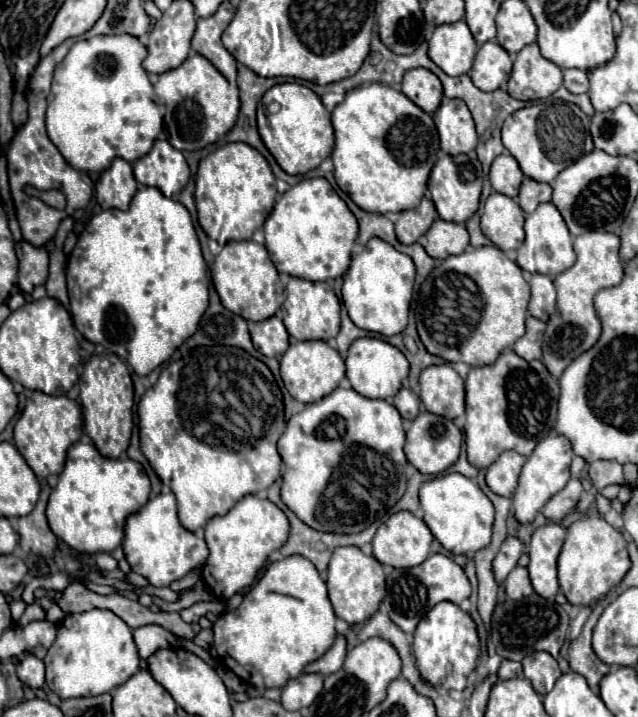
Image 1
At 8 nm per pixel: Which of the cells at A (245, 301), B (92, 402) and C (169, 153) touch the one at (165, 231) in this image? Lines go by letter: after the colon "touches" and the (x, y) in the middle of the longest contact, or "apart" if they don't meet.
A: touches (208, 273)
B: touches (121, 359)
C: touches (158, 190)

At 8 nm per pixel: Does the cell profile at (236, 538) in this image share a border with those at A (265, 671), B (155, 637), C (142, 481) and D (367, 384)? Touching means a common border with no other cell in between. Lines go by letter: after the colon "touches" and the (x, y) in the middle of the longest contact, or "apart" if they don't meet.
A: touches (253, 584)
B: apart
C: apart
D: apart

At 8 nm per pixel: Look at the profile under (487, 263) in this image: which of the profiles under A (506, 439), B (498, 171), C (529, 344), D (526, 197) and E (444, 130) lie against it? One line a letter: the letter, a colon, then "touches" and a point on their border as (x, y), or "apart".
A: touches (490, 363)
B: apart
C: touches (523, 332)
D: apart
E: apart

